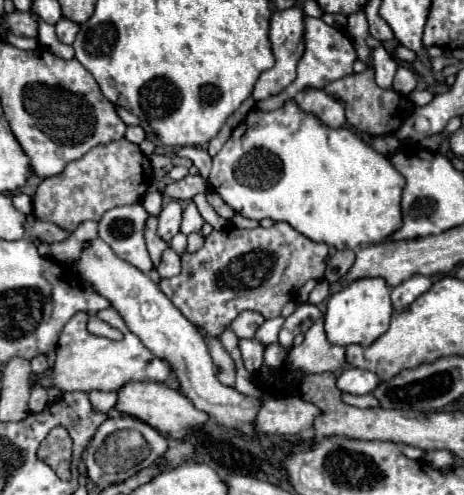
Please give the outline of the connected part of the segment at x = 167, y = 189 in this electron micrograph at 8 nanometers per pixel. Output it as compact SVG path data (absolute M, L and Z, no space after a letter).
M188 174L182 180L176 180L168 186L164 186L164 190L162 190L164 196L174 198L174 200L190 200L198 192L206 192L206 182L198 174L194 174L194 176Z

